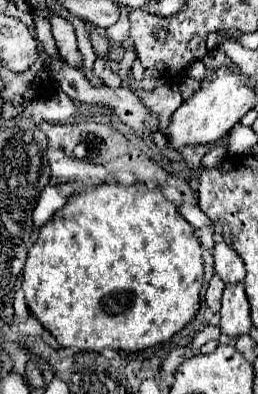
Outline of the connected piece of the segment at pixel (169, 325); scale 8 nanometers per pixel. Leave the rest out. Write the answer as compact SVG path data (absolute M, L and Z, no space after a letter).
M99 184L95 188L81 190L79 194L71 196L67 204L53 214L53 218L41 226L39 236L31 250L27 252L27 262L23 268L23 292L29 310L37 316L37 320L43 324L45 330L49 330L55 340L63 348L77 348L79 352L101 352L103 348L113 350L125 350L125 352L139 352L149 346L167 342L175 332L179 332L185 324L189 324L197 310L199 310L199 292L203 286L203 260L201 260L201 244L195 238L193 226L183 220L183 216L177 212L175 202L167 200L161 192L161 188L149 188L149 186L123 186L123 184Z

